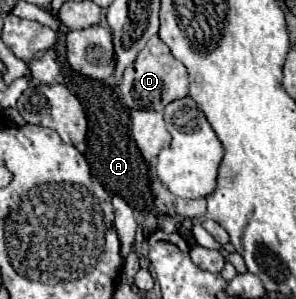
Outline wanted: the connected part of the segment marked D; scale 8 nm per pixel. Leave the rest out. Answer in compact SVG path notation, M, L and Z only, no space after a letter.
M154 35L146 47L138 53L138 59L132 67L124 71L124 79L120 83L120 97L126 107L130 109L152 109L162 111L170 101L182 99L188 95L188 75L186 67L178 59L172 57L168 45Z

